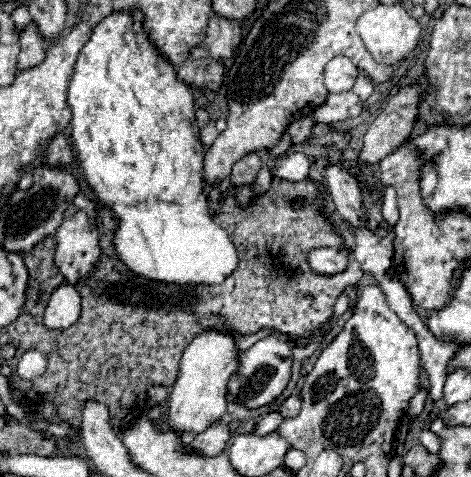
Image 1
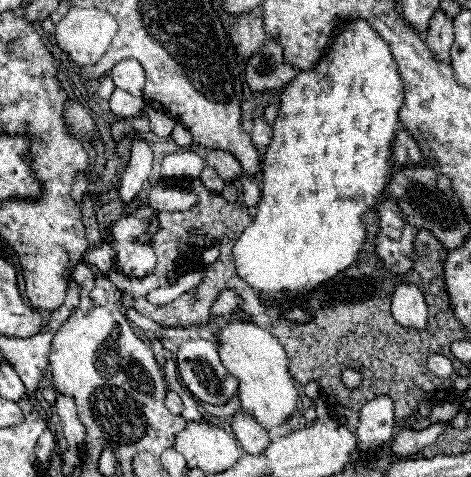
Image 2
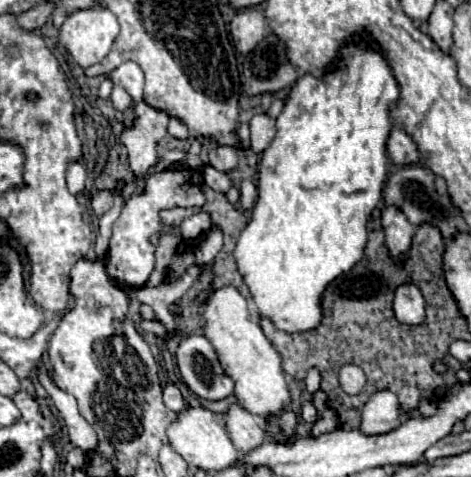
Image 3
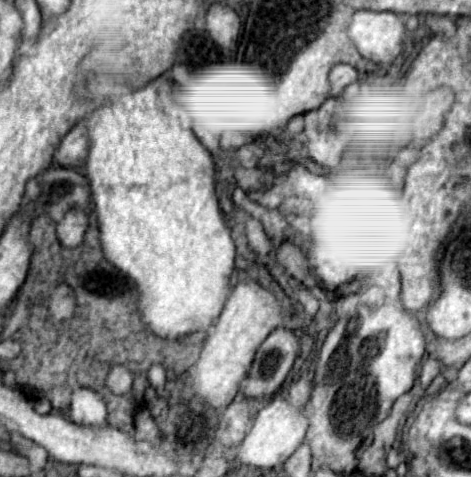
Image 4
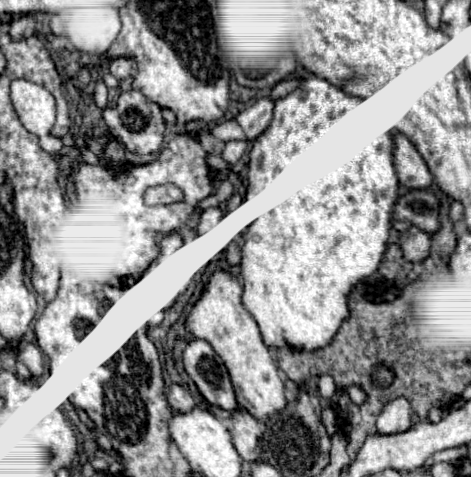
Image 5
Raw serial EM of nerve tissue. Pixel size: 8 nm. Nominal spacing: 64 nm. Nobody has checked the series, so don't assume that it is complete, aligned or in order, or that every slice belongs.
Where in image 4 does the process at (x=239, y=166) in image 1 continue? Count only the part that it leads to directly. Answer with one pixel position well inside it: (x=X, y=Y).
(x=249, y=154)

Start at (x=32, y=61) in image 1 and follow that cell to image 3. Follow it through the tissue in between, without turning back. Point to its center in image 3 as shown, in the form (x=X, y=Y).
(x=441, y=18)

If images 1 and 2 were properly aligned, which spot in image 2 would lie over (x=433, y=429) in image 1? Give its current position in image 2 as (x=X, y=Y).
(x=37, y=429)

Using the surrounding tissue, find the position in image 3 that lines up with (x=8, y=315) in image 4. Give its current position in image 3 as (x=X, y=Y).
(x=462, y=315)

